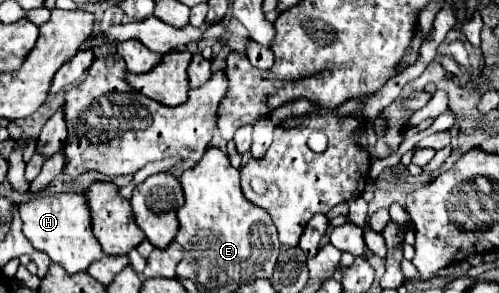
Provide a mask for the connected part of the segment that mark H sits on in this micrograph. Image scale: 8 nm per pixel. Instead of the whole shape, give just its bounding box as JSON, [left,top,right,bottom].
[20,194,104,274]

